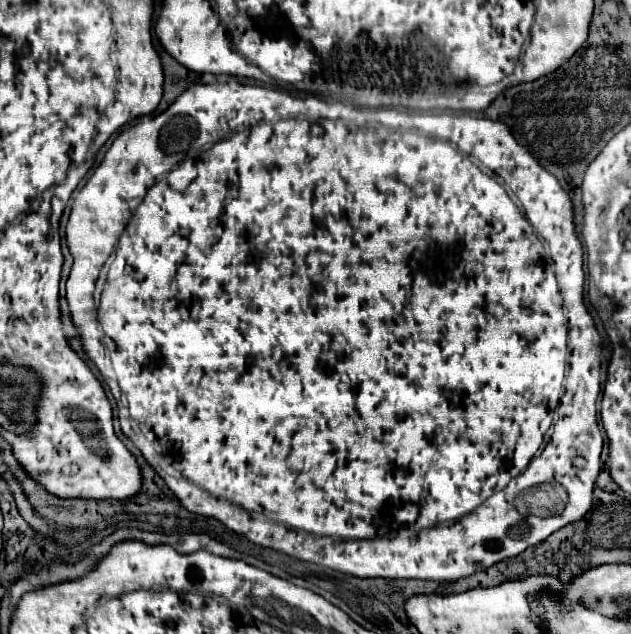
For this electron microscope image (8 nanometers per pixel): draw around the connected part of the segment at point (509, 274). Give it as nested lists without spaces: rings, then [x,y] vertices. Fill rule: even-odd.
[[[209,73],[203,74],[201,77],[199,76],[199,82],[197,82],[200,84],[185,90],[165,112],[161,112],[157,116],[145,116],[145,118],[125,126],[123,132],[119,132],[119,136],[115,138],[115,142],[107,150],[103,162],[93,172],[93,176],[85,182],[85,186],[81,190],[75,190],[72,193],[67,203],[66,208],[69,209],[69,217],[65,228],[65,238],[67,238],[69,252],[73,256],[73,266],[71,266],[69,280],[67,280],[67,302],[69,302],[73,324],[77,324],[77,330],[79,330],[85,352],[95,362],[95,366],[101,372],[105,382],[109,384],[111,393],[117,400],[118,419],[121,420],[123,434],[127,438],[131,438],[131,442],[141,450],[143,458],[157,470],[157,474],[161,478],[165,478],[167,486],[173,490],[173,494],[181,500],[181,504],[189,512],[195,512],[195,514],[207,516],[207,518],[215,518],[215,520],[223,522],[227,528],[231,528],[233,532],[243,534],[247,540],[251,540],[255,544],[261,544],[261,546],[267,546],[267,548],[273,548],[277,552],[283,552],[283,554],[287,554],[291,558],[313,562],[313,564],[319,564],[319,566],[325,566],[325,568],[331,568],[331,570],[337,570],[337,572],[343,572],[343,574],[351,574],[351,576],[361,576],[361,578],[369,578],[369,576],[371,578],[419,578],[419,580],[437,580],[437,582],[459,580],[459,578],[471,576],[471,574],[475,574],[479,570],[485,570],[485,568],[489,568],[489,566],[493,566],[493,564],[497,564],[497,562],[501,562],[505,558],[517,556],[523,550],[527,550],[529,546],[537,546],[539,542],[543,542],[555,530],[583,518],[585,512],[591,508],[597,476],[599,476],[599,470],[601,470],[603,436],[601,436],[602,433],[597,423],[597,396],[599,396],[599,384],[601,384],[603,344],[601,344],[601,336],[599,336],[599,332],[595,328],[595,320],[593,320],[593,316],[589,314],[589,310],[585,308],[585,302],[583,302],[583,282],[585,282],[583,246],[581,246],[581,242],[579,242],[579,238],[575,234],[575,212],[573,212],[571,196],[561,188],[559,180],[551,172],[541,168],[527,148],[521,148],[517,144],[517,140],[511,136],[511,132],[509,132],[509,128],[505,124],[489,120],[489,118],[477,118],[470,114],[460,116],[415,114],[405,113],[393,108],[378,110],[377,108],[361,108],[354,105],[350,106],[350,104],[338,100],[325,100],[315,95],[301,98],[292,96],[288,91],[285,92],[281,89],[269,90],[269,88],[261,86],[241,84],[241,82],[237,82],[237,78],[231,80],[230,77],[216,76]],[[141,196],[145,196],[145,198],[131,216],[131,200],[139,200]],[[285,212],[295,214],[295,226],[291,228],[291,234],[285,234],[281,228],[275,226],[273,234],[275,234],[277,242],[275,244],[265,242],[263,236],[259,236],[259,228],[263,224],[279,222],[285,216]],[[533,228],[547,242],[541,242]],[[115,240],[119,240],[119,248],[117,248],[115,260],[113,260],[113,264],[109,268],[111,260],[108,259],[107,261],[107,256],[113,252]],[[167,370],[171,370],[171,376],[163,374]],[[565,404],[571,404],[571,408],[575,412],[567,412]],[[295,530],[311,532],[311,534],[315,534],[315,538],[295,536]]]

